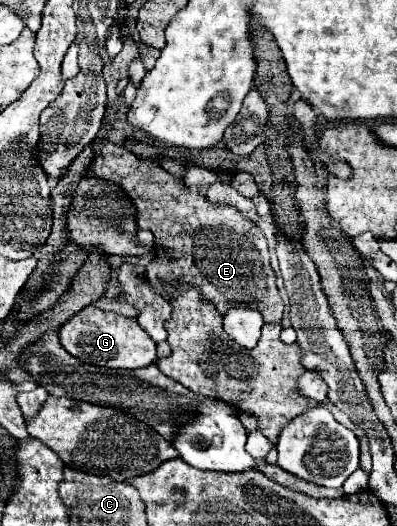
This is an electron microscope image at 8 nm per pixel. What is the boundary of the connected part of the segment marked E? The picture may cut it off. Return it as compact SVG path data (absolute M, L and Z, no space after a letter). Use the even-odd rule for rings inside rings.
M111 141L95 145L87 171L119 185L137 209L139 229L149 229L155 235L159 251L145 271L151 283L185 281L197 285L203 299L215 305L221 315L229 307L251 307L259 309L267 323L281 321L283 301L269 265L267 239L253 221L245 219L231 205L211 203L203 191L191 191L181 177L167 173L159 163L143 161Z

